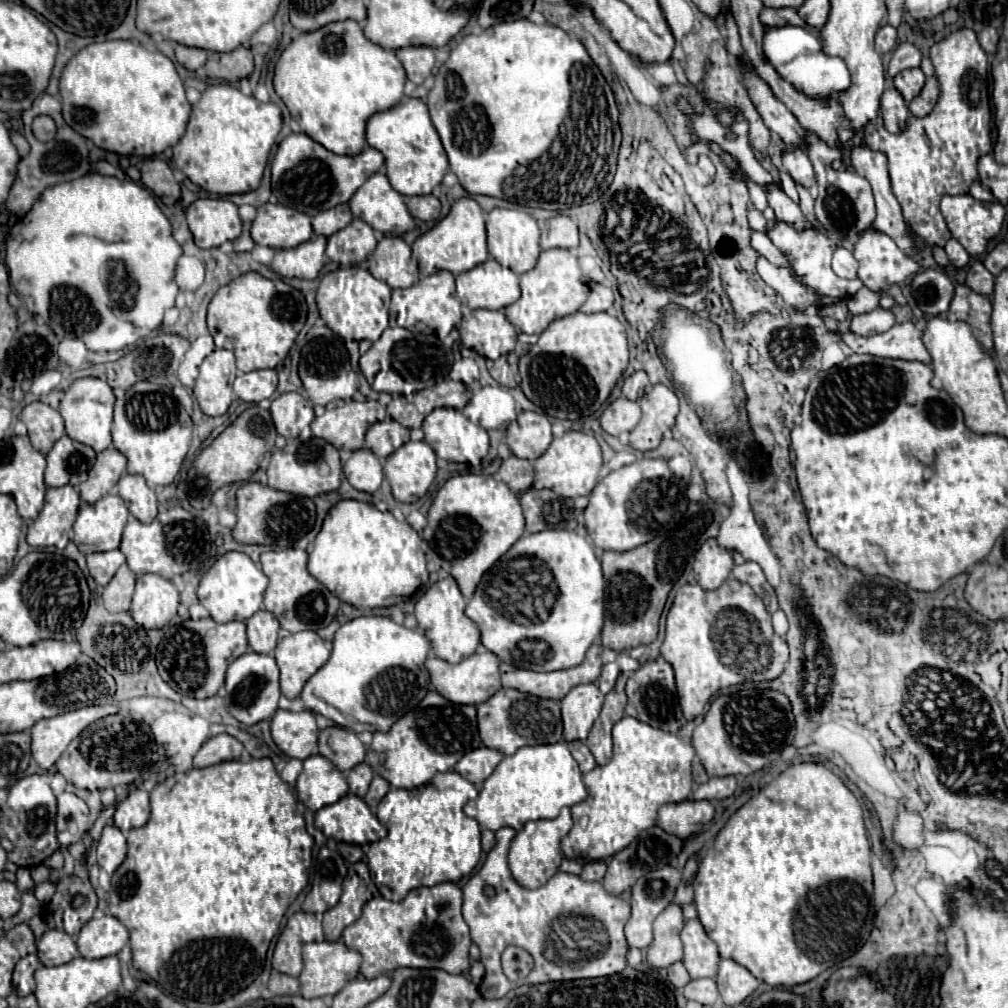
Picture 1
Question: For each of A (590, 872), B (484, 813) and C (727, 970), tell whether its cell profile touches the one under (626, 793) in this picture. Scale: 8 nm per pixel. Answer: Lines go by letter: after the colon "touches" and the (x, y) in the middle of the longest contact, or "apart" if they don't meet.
A: touches (594, 860)
B: touches (587, 791)
C: apart

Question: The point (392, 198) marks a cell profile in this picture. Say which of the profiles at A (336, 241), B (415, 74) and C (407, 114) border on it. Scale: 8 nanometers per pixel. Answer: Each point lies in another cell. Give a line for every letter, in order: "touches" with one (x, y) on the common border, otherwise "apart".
A: touches (366, 223)
B: apart
C: touches (391, 185)

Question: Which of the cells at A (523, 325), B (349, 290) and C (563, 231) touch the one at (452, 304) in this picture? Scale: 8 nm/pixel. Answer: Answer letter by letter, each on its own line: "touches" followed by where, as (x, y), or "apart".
A: apart
B: touches (388, 306)
C: apart

